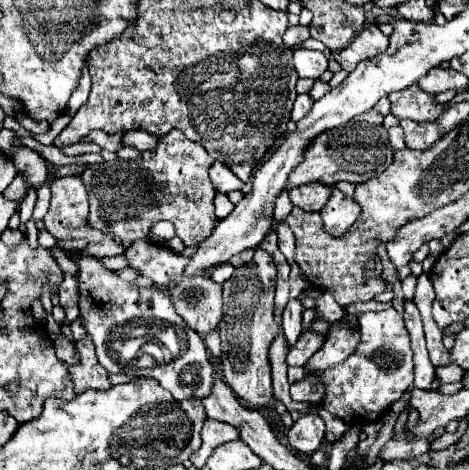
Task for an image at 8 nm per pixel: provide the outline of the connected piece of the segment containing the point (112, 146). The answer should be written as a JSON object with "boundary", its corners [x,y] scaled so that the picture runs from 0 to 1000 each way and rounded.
{"boundary":[[[192,279],[192,287],[183,287],[183,296],[175,296],[179,304],[209,304],[217,317],[226,321],[252,321],[260,313],[260,291],[269,279],[247,279],[243,287],[226,283],[226,279]]]}

